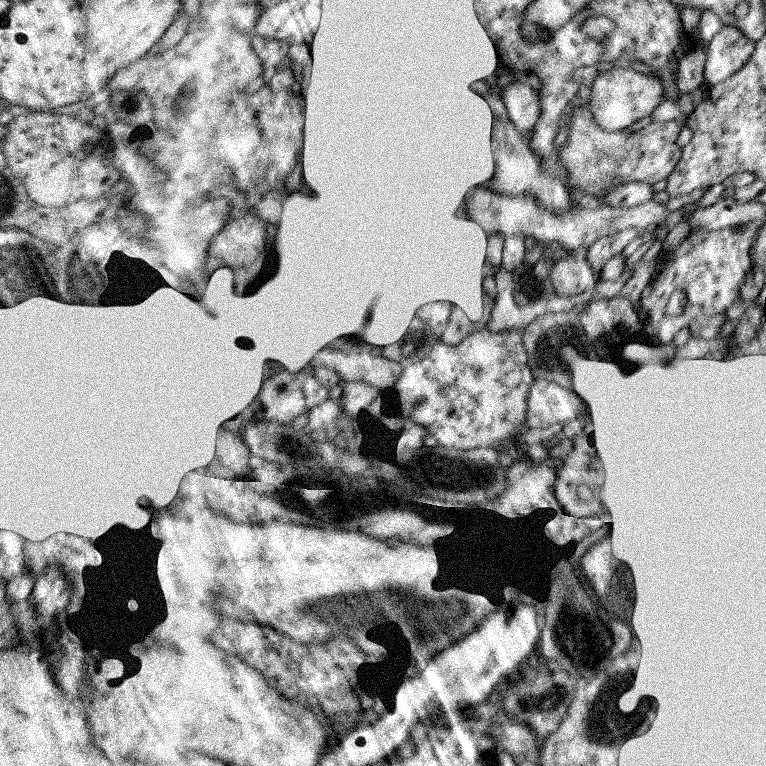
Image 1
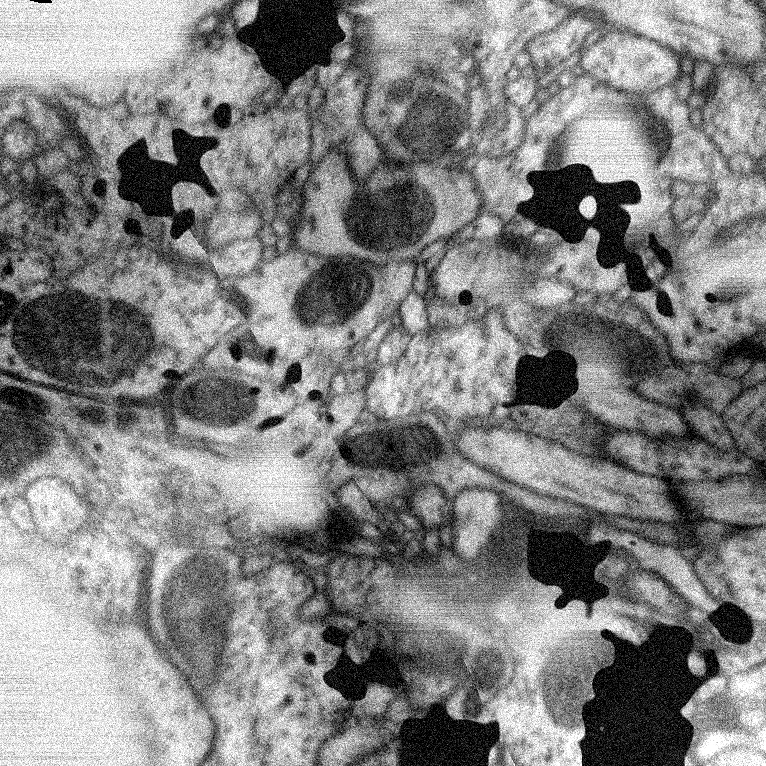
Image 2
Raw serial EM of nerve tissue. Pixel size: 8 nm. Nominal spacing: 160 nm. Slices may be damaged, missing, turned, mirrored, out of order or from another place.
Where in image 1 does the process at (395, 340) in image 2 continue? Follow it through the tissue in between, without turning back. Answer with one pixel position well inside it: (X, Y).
(415, 340)

